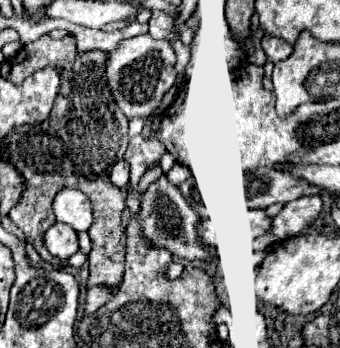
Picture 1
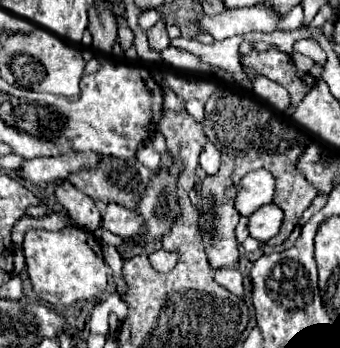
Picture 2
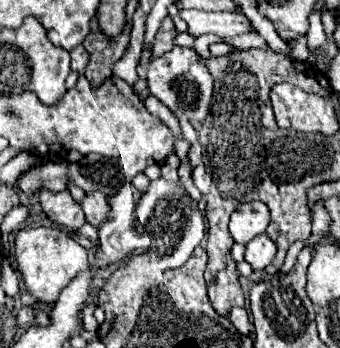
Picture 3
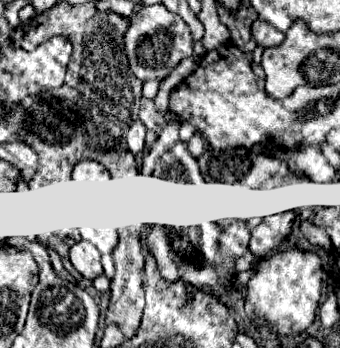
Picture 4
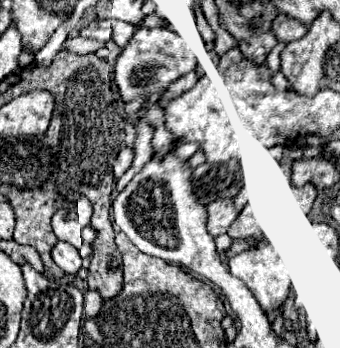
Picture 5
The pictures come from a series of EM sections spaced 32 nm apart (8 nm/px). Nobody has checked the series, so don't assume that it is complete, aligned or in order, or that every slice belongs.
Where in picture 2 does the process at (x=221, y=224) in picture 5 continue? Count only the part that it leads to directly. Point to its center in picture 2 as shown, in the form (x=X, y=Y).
(x=125, y=224)

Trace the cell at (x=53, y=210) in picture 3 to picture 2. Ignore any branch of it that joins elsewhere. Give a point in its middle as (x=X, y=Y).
(x=82, y=213)

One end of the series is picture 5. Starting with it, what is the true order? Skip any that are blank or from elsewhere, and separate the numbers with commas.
5, 3, 4, 1, 2

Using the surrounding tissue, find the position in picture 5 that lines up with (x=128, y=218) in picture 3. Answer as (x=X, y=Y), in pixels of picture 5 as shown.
(x=180, y=232)

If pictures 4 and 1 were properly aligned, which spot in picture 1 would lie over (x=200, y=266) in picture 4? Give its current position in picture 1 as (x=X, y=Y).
(x=187, y=246)

